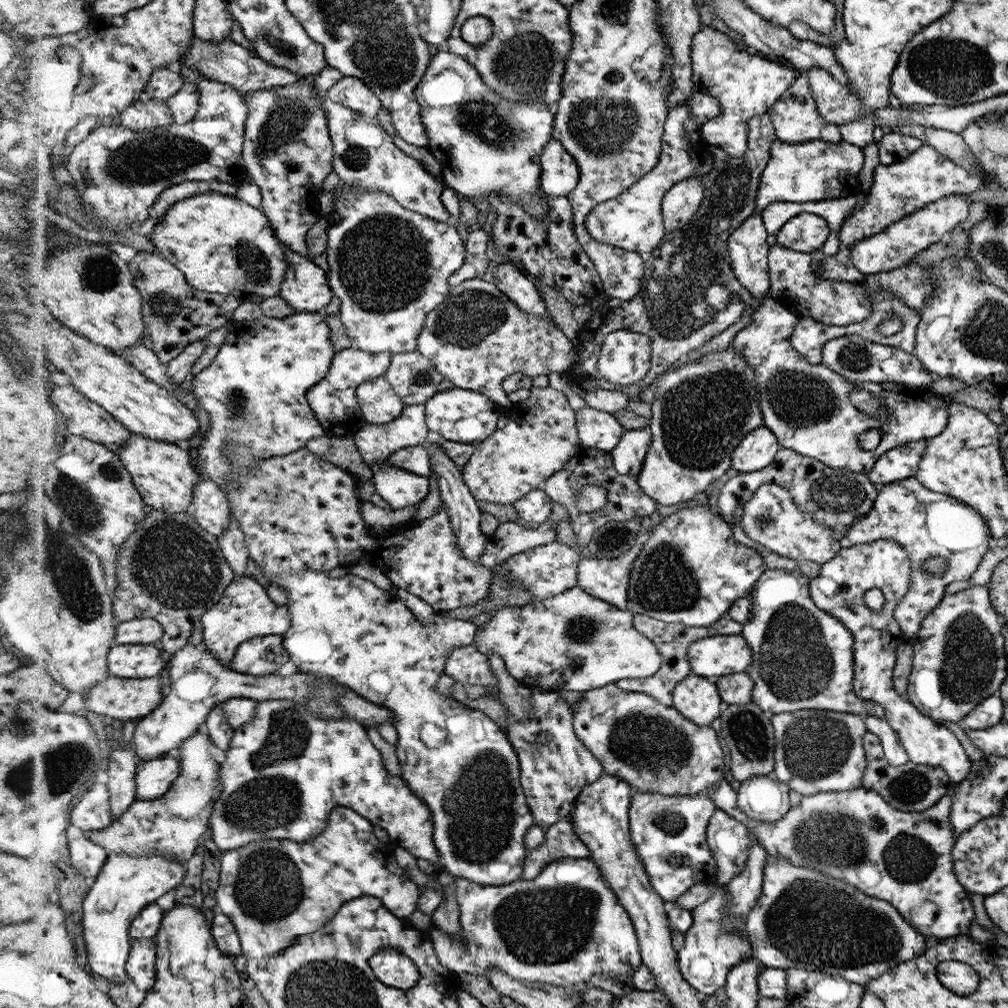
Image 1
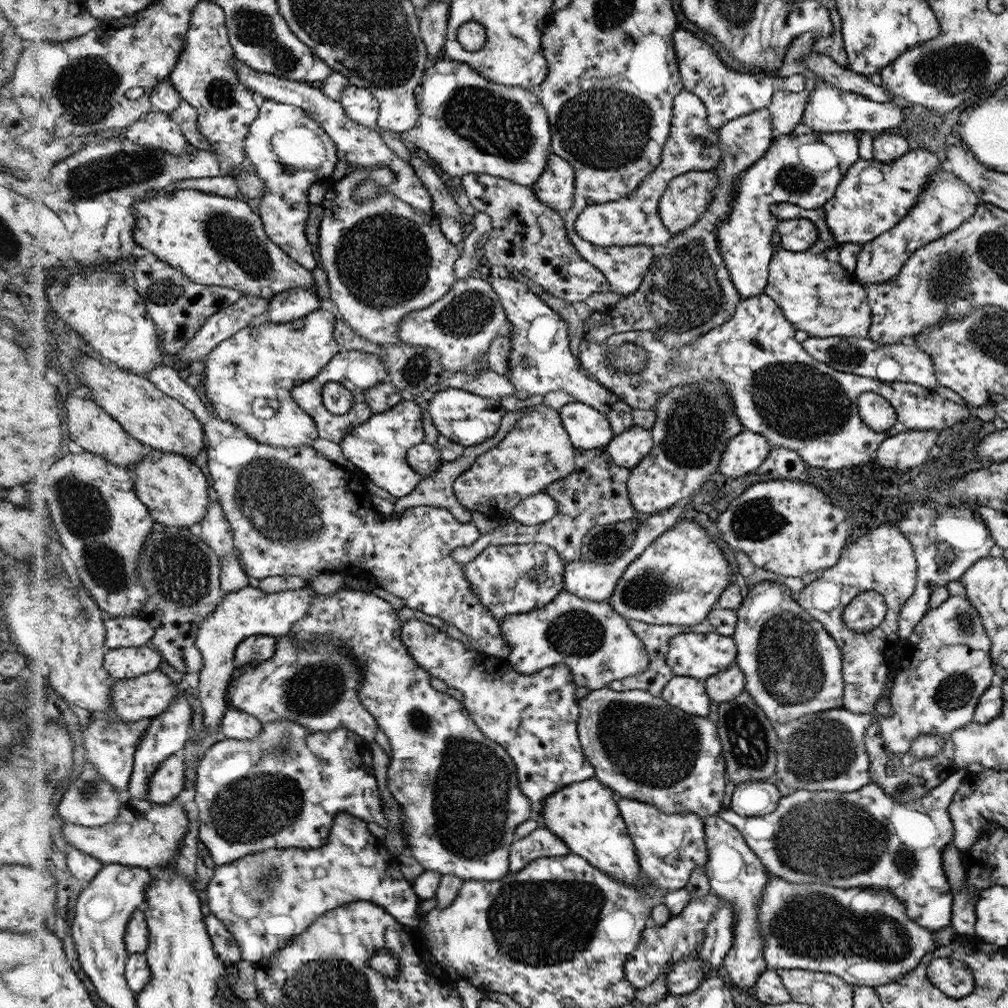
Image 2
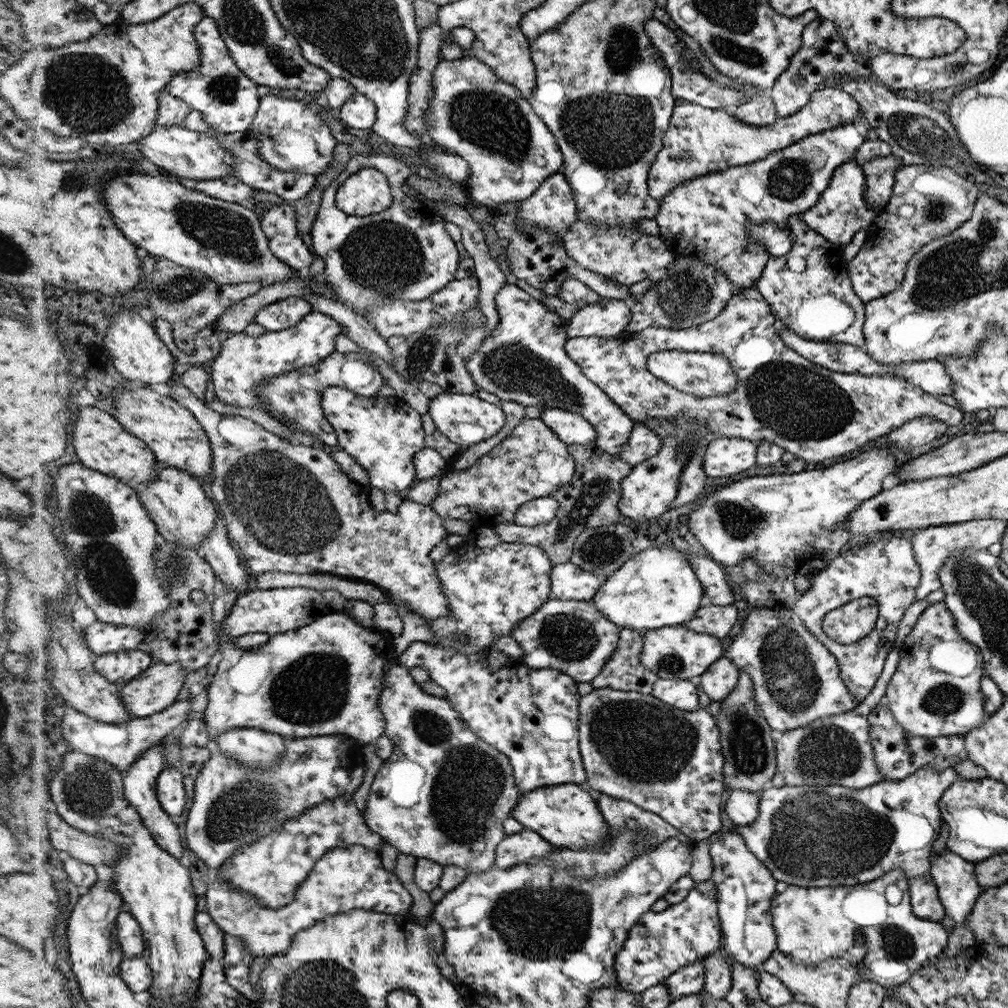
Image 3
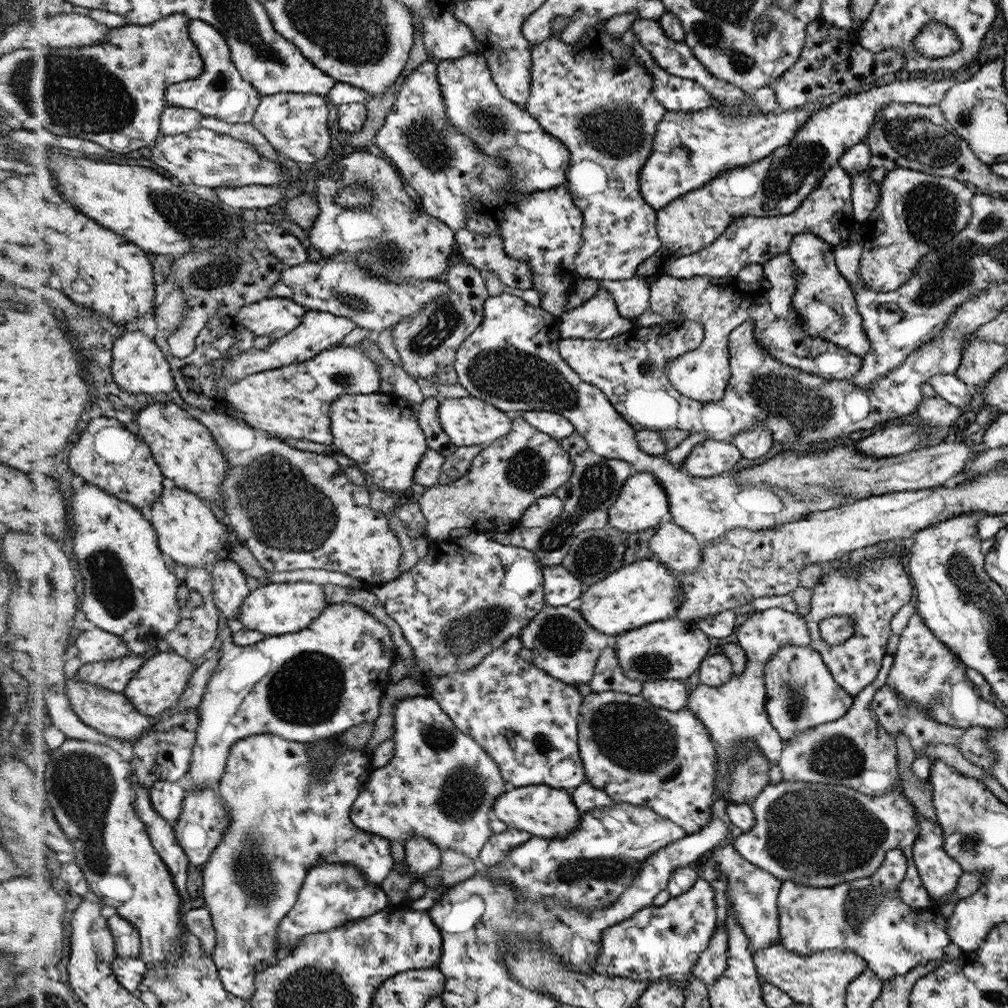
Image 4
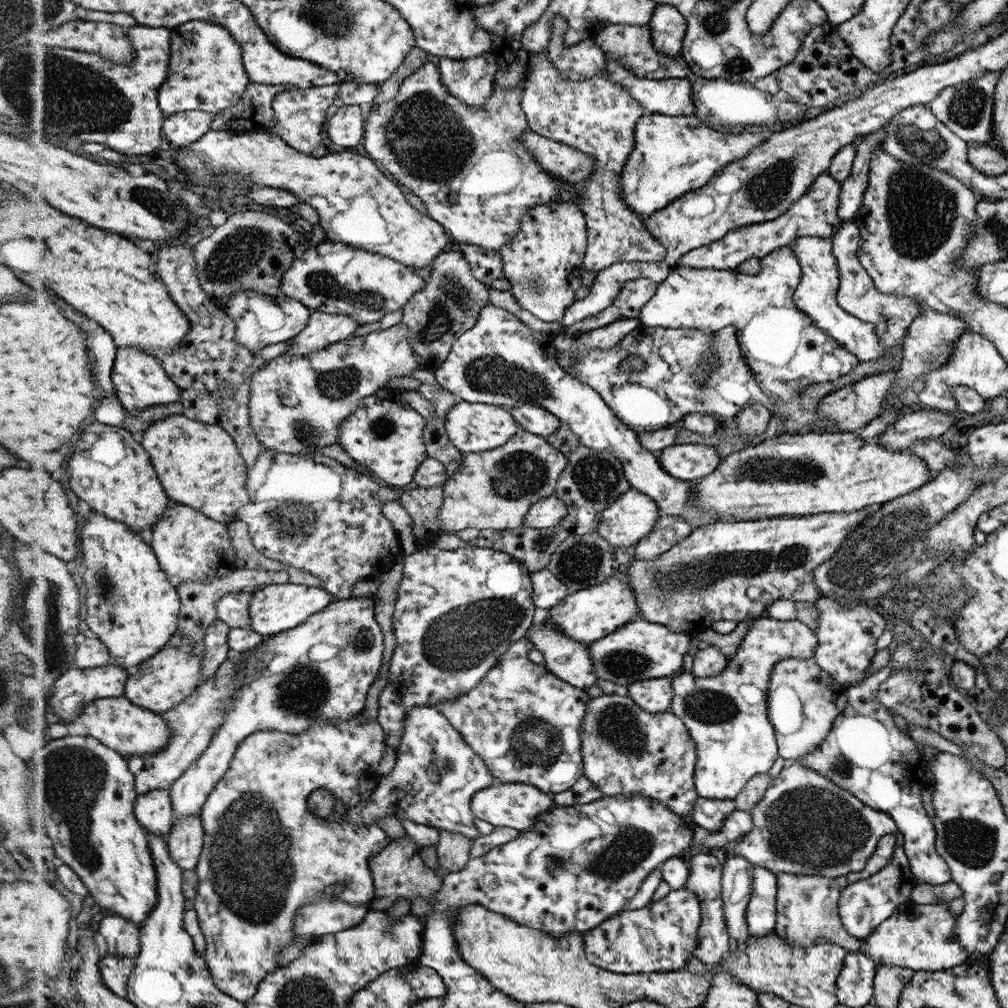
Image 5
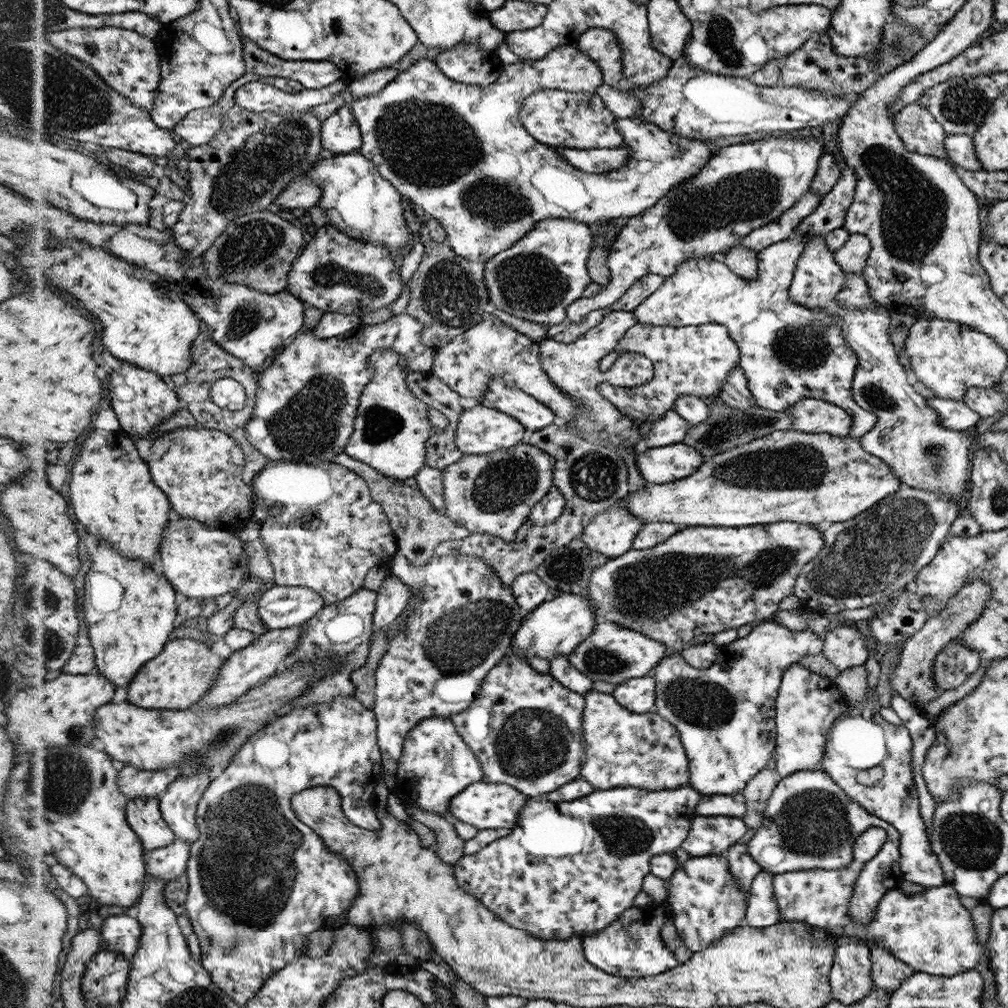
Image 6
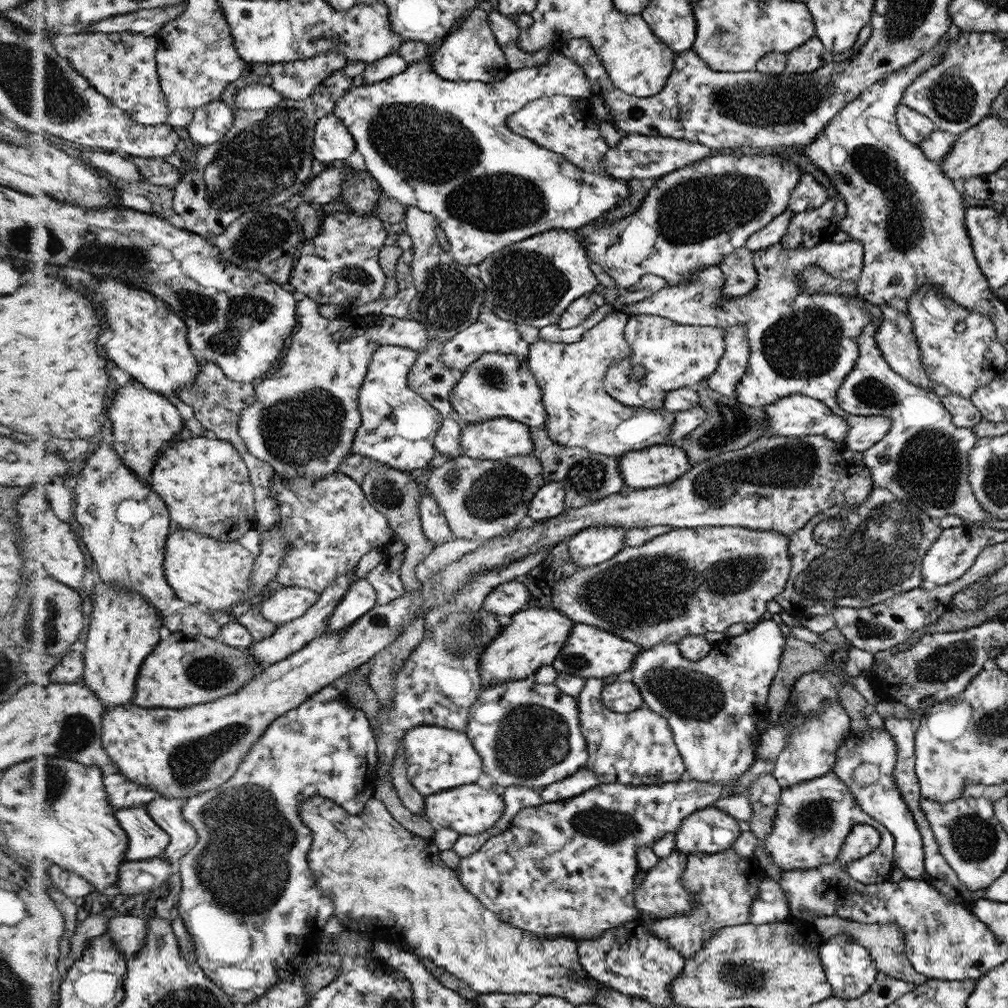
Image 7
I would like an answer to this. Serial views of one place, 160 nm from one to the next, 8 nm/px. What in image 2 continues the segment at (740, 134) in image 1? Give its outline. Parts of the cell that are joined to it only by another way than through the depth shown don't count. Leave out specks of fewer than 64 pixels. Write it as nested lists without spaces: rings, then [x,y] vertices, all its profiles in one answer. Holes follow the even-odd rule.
[[[682,27],[674,29],[673,45],[675,49],[676,66],[681,70],[686,90],[692,91],[703,99],[705,106],[708,108],[708,121],[715,131],[718,131],[725,122],[737,119],[749,112],[760,110],[761,108],[768,108],[771,103],[772,95],[776,91],[787,90],[795,93],[800,92],[806,85],[805,80],[807,80],[807,78],[802,73],[789,77],[780,77],[773,73],[760,70],[751,70],[750,73],[736,73],[736,71],[732,71],[732,69],[724,65],[712,45]]]

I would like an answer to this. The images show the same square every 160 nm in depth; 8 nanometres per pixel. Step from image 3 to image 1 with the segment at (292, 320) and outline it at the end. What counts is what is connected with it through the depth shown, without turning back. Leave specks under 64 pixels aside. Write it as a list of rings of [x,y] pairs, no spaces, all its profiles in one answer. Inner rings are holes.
[[[287,244],[283,246],[288,256],[289,269],[285,282],[282,283],[282,299],[296,310],[296,313],[323,311],[334,296],[328,273],[306,254],[292,251]]]

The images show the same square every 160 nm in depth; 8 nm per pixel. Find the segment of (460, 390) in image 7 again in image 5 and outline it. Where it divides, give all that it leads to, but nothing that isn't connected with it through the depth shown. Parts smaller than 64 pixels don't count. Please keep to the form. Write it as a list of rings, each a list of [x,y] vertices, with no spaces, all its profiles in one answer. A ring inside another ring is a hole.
[[[522,403],[508,409],[520,428],[528,432],[533,431],[534,434],[546,438],[549,434],[554,434],[560,429],[562,420],[546,410],[545,407],[534,403]]]

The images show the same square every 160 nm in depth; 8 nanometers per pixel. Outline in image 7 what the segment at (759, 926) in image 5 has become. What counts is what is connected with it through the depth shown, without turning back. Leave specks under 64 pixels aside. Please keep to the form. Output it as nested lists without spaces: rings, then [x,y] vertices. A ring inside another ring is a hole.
[[[766,878],[752,906],[752,923],[766,925],[784,921],[791,915],[789,899],[781,885],[774,879]]]

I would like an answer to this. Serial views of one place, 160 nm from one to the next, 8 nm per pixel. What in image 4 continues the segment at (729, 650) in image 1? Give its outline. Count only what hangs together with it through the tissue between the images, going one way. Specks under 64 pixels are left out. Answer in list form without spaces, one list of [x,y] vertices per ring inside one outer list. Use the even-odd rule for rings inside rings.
[[[672,616],[668,620],[653,622],[613,636],[611,642],[623,675],[630,680],[645,683],[655,680],[684,680],[699,670],[701,662],[708,657],[708,637],[692,624]]]

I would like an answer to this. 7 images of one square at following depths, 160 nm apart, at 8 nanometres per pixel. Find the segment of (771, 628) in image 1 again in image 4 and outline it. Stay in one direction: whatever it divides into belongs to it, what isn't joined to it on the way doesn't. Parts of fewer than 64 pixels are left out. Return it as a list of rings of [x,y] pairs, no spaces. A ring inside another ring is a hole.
[[[783,646],[765,666],[765,687],[768,704],[765,706],[773,726],[785,741],[799,733],[842,718],[853,701],[853,695],[833,677],[820,651],[809,646]]]

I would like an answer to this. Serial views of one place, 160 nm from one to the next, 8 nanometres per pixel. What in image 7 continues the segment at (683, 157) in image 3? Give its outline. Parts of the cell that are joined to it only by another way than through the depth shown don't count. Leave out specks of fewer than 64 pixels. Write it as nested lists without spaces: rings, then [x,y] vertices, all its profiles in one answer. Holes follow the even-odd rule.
[[[561,53],[551,54],[546,64],[511,71],[504,81],[497,83],[450,81],[434,71],[430,61],[416,62],[392,78],[350,88],[337,102],[333,114],[349,127],[358,152],[364,156],[366,170],[377,179],[381,190],[406,207],[418,207],[438,218],[453,258],[462,266],[476,269],[480,262],[505,246],[548,230],[580,230],[632,193],[632,185],[625,179],[584,171],[565,155],[539,146],[508,127],[508,118],[529,101],[550,94],[587,100],[590,92],[584,67]]]

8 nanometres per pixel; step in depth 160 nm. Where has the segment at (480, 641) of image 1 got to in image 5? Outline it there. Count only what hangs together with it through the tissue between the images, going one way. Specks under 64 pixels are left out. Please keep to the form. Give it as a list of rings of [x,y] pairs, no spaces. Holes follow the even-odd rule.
[[[544,620],[538,625],[530,628],[526,638],[533,643],[533,648],[542,652],[546,666],[554,675],[561,678],[564,682],[570,683],[579,689],[586,689],[593,684],[597,684],[599,678],[594,671],[594,662],[592,659],[592,645],[578,642],[572,635],[565,634],[557,623]]]

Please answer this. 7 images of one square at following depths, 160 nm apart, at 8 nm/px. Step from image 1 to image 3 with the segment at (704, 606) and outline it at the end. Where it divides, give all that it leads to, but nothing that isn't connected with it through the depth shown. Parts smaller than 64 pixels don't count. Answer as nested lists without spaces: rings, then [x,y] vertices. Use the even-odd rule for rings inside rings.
[[[664,542],[660,548],[634,554],[606,578],[590,601],[618,627],[647,631],[691,622],[707,597],[689,555]]]

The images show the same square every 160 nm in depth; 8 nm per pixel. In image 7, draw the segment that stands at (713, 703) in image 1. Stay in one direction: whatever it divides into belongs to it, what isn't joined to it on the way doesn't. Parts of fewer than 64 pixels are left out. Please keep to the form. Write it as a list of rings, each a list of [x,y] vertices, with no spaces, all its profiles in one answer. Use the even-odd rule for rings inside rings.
[[[614,681],[605,685],[602,692],[602,701],[610,710],[618,713],[629,713],[645,706],[640,687],[632,681]]]

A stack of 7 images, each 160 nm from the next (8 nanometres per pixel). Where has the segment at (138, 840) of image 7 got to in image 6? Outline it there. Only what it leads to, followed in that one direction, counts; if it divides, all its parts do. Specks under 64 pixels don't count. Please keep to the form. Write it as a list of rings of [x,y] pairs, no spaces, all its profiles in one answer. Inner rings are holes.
[[[160,798],[132,799],[129,804],[129,823],[141,835],[146,852],[172,846],[177,834],[162,813]]]

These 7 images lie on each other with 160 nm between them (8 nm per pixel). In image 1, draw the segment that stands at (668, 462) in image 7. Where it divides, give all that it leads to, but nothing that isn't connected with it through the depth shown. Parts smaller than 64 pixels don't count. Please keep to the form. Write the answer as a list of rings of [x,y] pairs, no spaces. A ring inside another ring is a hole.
[[[766,426],[746,434],[732,456],[732,468],[739,473],[750,473],[772,465],[780,448],[779,439]]]

